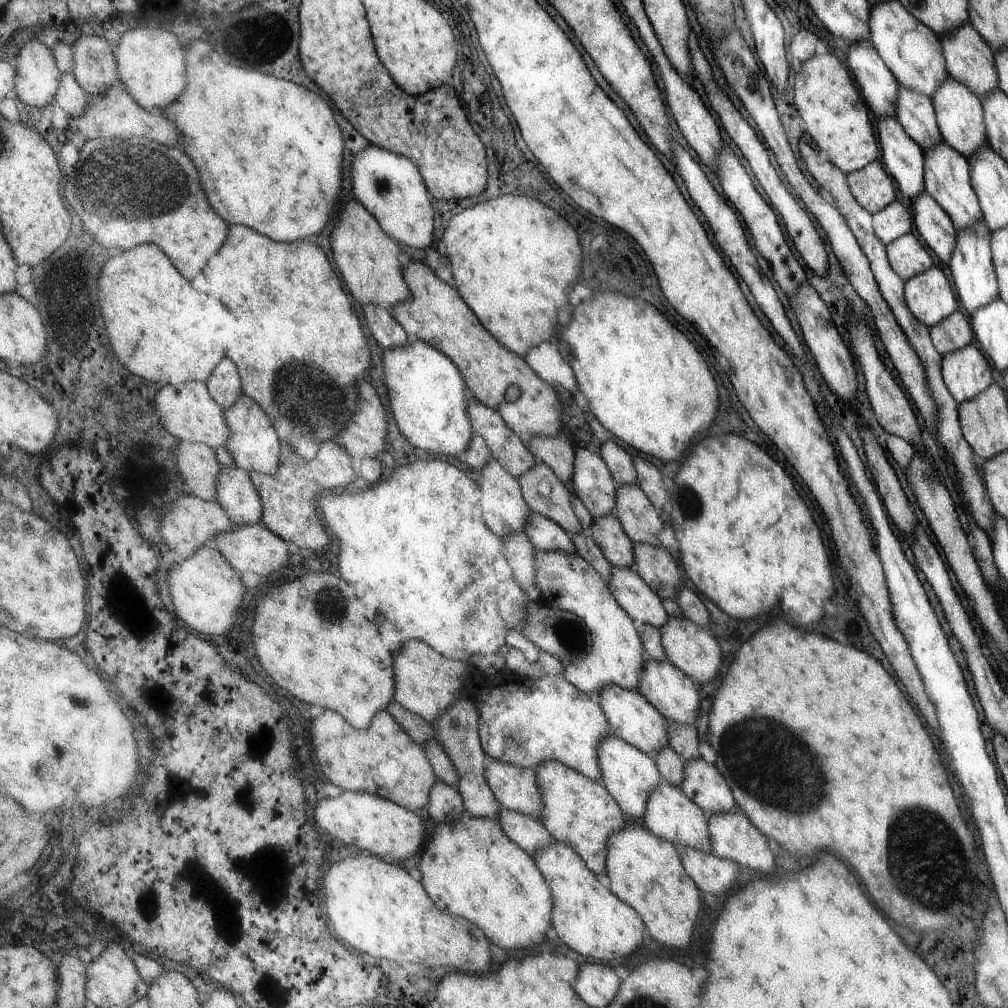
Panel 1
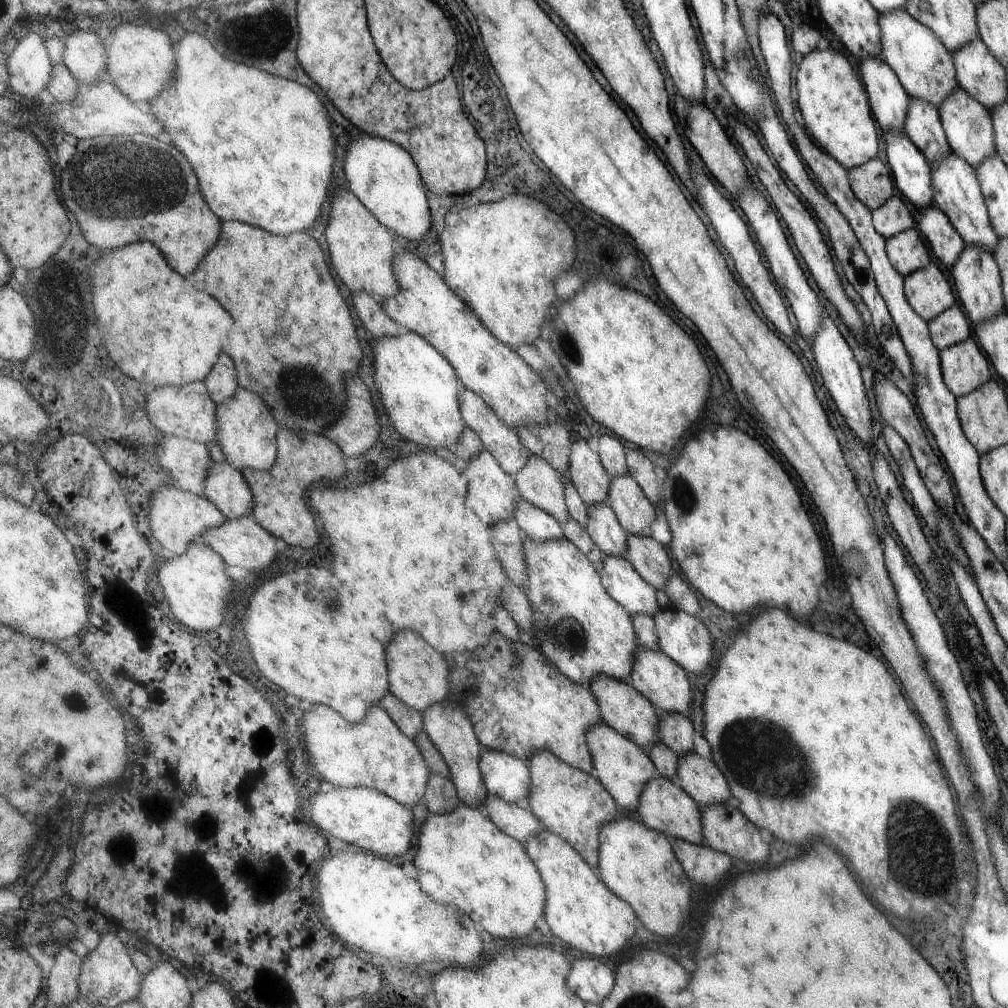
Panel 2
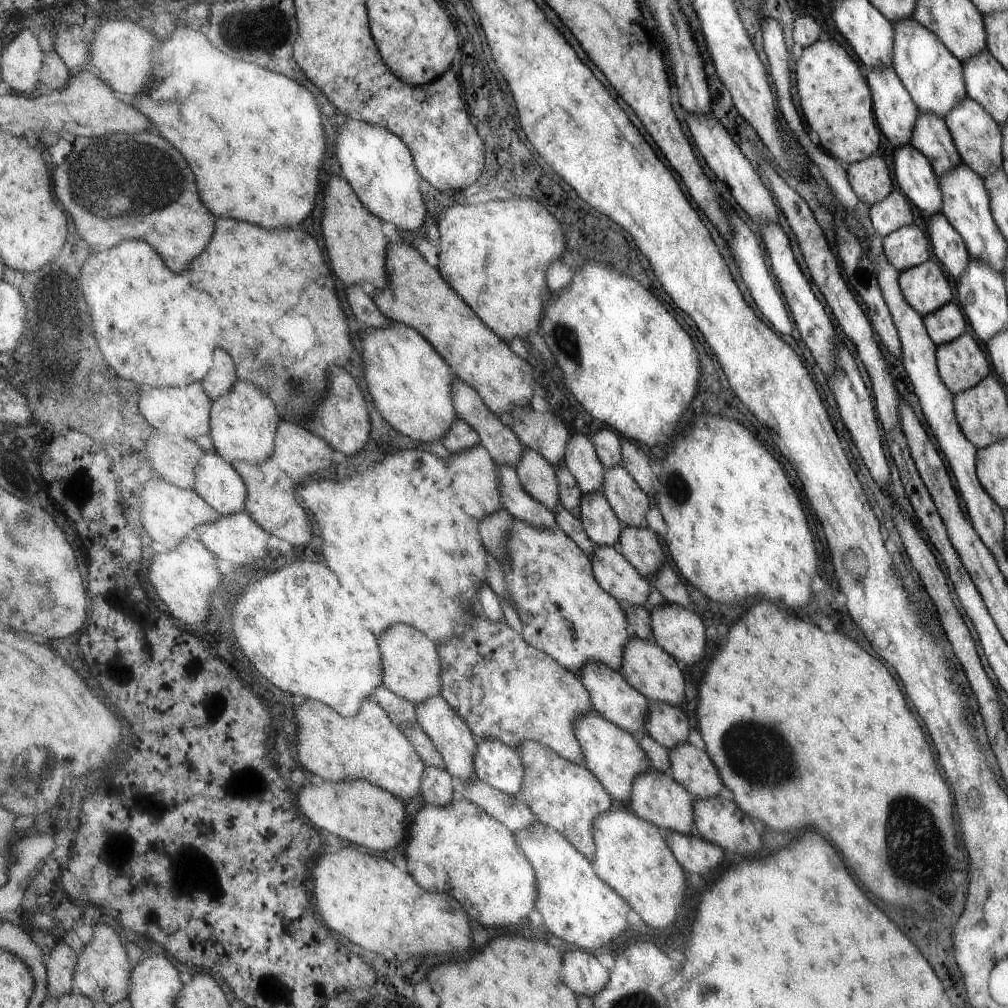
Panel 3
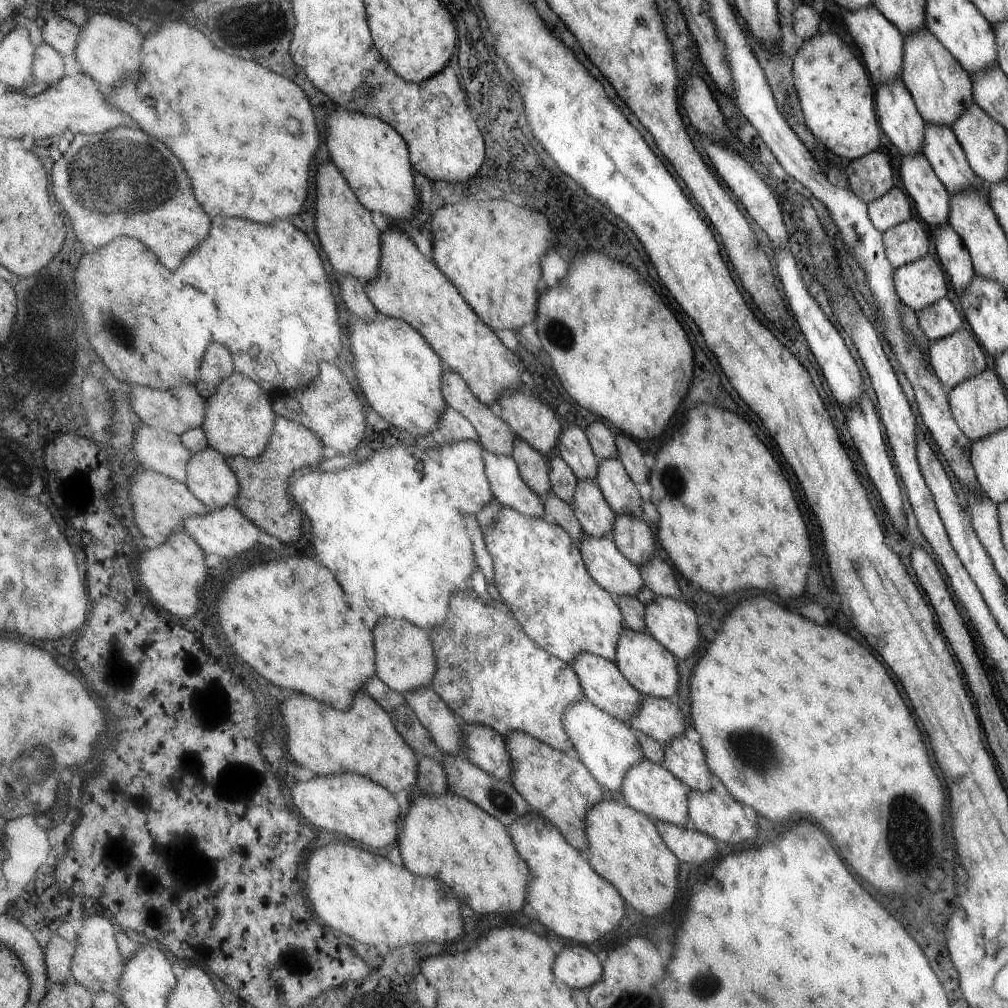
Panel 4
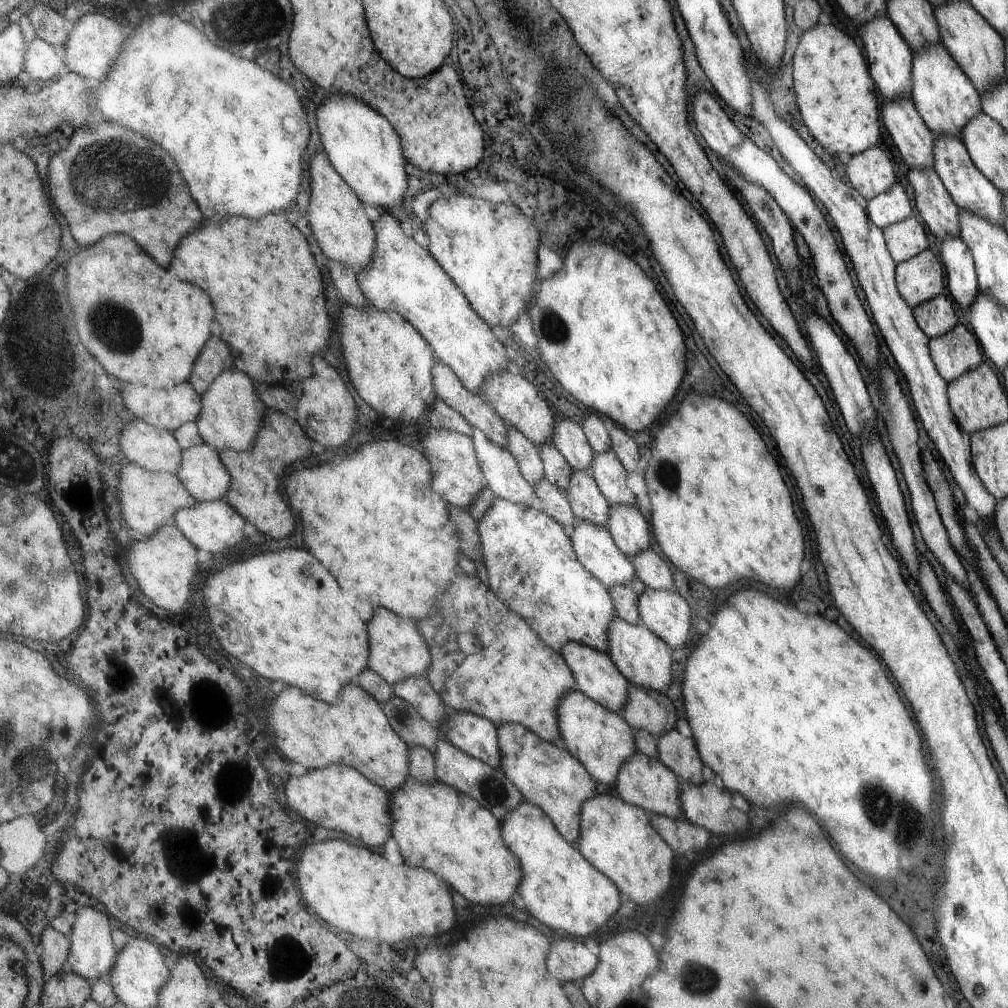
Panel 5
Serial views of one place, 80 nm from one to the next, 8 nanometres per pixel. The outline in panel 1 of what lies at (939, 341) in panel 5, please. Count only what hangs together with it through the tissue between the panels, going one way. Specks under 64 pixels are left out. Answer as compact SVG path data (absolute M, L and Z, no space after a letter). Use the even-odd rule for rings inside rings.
M973 344L941 356L940 373L957 404L973 399L991 384L991 368Z

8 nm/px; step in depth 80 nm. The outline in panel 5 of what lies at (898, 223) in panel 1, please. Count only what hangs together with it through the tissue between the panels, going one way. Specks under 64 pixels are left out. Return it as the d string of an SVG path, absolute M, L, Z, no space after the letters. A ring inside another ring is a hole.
M895 181L885 192L867 201L866 213L875 225L883 229L911 215L911 204L903 188Z

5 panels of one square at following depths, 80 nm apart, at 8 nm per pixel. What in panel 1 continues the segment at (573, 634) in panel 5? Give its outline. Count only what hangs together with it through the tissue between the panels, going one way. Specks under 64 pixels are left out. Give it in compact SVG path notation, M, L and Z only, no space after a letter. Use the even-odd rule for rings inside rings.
M554 550L535 551L533 562L534 583L543 606L582 618L592 638L589 651L574 661L561 664L562 677L580 691L595 695L603 686L611 685L635 691L646 658L642 655L641 640L633 628L632 618L625 614L625 610L614 599L606 580L577 554Z

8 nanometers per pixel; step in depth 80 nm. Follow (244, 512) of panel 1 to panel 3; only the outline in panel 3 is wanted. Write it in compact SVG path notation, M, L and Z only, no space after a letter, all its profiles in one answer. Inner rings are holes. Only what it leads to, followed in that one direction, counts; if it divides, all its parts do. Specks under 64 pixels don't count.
M216 450L205 451L199 459L195 490L222 515L246 510L246 482Z

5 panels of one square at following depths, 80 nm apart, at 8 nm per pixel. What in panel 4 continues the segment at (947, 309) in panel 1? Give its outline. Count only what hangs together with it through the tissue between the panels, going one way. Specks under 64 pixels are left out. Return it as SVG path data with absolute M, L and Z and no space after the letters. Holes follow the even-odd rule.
M929 253L894 269L894 287L899 300L912 311L929 307L948 294L943 278L941 266Z

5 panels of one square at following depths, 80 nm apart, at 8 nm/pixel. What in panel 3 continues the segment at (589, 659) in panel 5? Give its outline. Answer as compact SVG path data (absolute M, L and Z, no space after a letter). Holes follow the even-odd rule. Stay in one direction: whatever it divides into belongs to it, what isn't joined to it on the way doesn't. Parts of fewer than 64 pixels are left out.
M591 661L587 662L577 675L587 692L590 693L591 708L599 716L606 718L636 737L645 733L645 722L647 715L649 715L650 702L638 689L626 681L619 671L614 671L604 664Z

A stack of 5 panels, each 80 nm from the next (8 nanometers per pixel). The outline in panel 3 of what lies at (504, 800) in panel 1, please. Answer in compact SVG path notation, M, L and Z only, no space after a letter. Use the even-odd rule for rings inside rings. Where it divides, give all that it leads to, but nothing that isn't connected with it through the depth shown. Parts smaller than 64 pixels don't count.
M497 739L477 740L472 767L477 778L500 791L514 795L521 790L524 768L520 756Z

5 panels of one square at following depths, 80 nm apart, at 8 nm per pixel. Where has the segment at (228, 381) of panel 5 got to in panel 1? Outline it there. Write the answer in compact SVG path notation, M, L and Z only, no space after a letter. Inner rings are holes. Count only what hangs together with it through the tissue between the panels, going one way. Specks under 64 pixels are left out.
M243 393L225 412L231 431L231 438L226 448L234 459L235 465L250 474L253 471L270 475L277 474L282 464L282 440L274 421L263 410L262 405Z

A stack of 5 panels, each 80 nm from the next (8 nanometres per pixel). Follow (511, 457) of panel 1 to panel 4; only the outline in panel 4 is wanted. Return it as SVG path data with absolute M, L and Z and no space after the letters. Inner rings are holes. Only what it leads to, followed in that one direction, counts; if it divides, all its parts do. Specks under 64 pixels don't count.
M450 369L443 371L441 374L441 389L443 400L446 401L446 404L459 412L459 414L462 414L471 423L471 426L473 426L475 432L478 434L477 442L482 447L495 454L511 454L515 440L514 431L510 428L510 425L498 417L496 410L484 405L470 391L469 385L463 380L462 376L459 376L459 373L453 372Z

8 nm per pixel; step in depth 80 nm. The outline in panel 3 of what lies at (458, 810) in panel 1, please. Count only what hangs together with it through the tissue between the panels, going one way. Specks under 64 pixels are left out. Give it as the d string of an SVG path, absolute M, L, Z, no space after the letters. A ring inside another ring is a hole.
M424 763L425 771L422 772L420 795L429 806L440 806L451 801L451 776L445 769Z

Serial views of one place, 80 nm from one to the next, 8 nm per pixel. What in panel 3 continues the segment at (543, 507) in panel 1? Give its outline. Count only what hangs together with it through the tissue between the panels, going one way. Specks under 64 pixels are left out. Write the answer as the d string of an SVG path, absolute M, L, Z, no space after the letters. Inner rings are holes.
M525 448L521 460L514 466L523 490L553 514L560 504L554 468L550 461L530 448Z

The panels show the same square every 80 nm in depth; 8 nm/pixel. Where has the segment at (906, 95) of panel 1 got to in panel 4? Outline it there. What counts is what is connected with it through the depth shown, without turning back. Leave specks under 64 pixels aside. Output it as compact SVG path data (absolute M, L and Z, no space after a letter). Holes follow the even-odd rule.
M925 122L922 154L950 195L957 195L970 187L978 187L989 195L988 184L972 171L951 128Z

